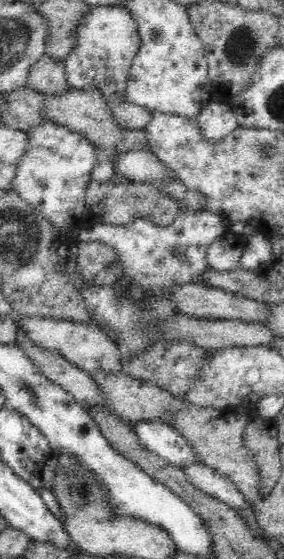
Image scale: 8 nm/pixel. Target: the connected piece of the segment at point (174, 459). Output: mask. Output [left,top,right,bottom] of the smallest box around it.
[133,420,199,469]

